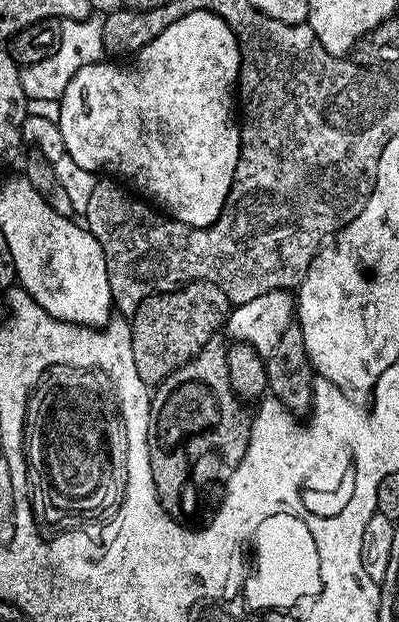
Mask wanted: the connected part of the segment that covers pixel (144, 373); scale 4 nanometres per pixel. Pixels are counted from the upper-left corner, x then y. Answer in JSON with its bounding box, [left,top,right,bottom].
[131,281,230,387]

